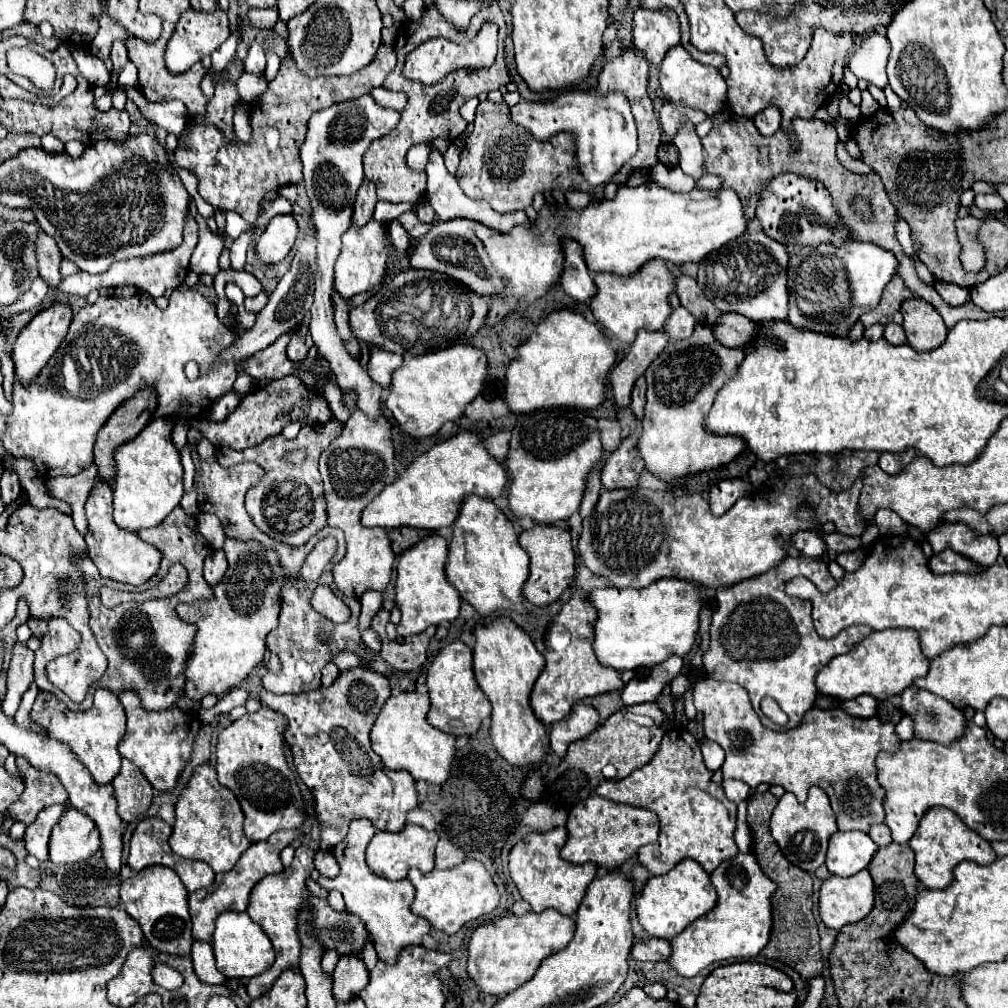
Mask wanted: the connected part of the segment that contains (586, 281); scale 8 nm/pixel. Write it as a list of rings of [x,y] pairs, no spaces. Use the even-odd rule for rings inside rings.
[[[565,240],[563,254],[565,254],[565,272],[559,280],[559,284],[577,302],[589,302],[597,294],[597,286],[593,282],[591,272],[587,270],[587,266],[583,262],[581,246],[573,240]]]

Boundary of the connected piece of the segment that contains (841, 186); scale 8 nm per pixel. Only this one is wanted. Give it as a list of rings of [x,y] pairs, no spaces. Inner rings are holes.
[[[719,110],[717,114],[709,116],[713,120],[713,128],[711,132],[701,138],[701,144],[705,148],[705,168],[719,176],[721,178],[721,188],[731,188],[737,192],[739,200],[743,202],[743,212],[745,212],[745,218],[751,222],[755,218],[755,208],[757,208],[757,200],[759,200],[759,194],[763,190],[763,186],[769,182],[769,178],[781,174],[783,170],[787,172],[795,172],[795,174],[801,174],[801,176],[809,176],[809,178],[817,178],[821,180],[829,190],[831,190],[831,196],[835,198],[835,206],[843,218],[843,222],[847,224],[847,228],[851,230],[851,236],[855,240],[869,240],[869,242],[875,242],[879,244],[881,248],[887,248],[891,250],[899,260],[901,260],[901,266],[899,266],[899,276],[903,278],[905,286],[915,292],[919,298],[927,300],[929,304],[933,304],[937,308],[937,312],[941,314],[943,322],[947,328],[953,328],[959,320],[983,320],[983,318],[991,318],[989,312],[981,310],[979,306],[975,306],[973,302],[967,302],[965,306],[949,306],[947,302],[943,302],[943,298],[935,292],[933,286],[925,286],[921,284],[921,280],[917,278],[915,274],[915,264],[913,260],[909,260],[899,242],[897,242],[897,236],[895,236],[895,220],[897,220],[897,214],[895,214],[895,206],[891,206],[889,198],[887,198],[887,192],[883,190],[883,182],[881,178],[871,172],[871,174],[853,174],[849,170],[845,170],[839,162],[837,162],[837,156],[835,156],[835,144],[837,144],[837,132],[835,132],[835,126],[831,124],[825,124],[817,118],[811,118],[811,120],[795,120],[793,122],[793,128],[795,128],[795,134],[799,138],[799,150],[795,150],[795,146],[789,142],[789,136],[779,130],[775,136],[761,136],[759,130],[755,128],[753,120],[749,118],[739,118],[735,114],[729,114],[731,110]],[[853,198],[865,198],[871,206],[871,212],[873,212],[873,218],[871,220],[865,220],[865,218],[859,218],[861,214],[859,212],[853,212],[851,208],[851,202]]]

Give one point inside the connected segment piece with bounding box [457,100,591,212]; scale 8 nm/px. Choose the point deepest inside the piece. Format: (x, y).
(502, 164)

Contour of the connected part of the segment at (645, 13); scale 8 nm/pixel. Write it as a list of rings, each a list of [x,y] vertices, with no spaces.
[[[639,8],[635,12],[633,44],[653,66],[659,68],[669,48],[677,46],[680,40],[680,23],[673,10]]]

